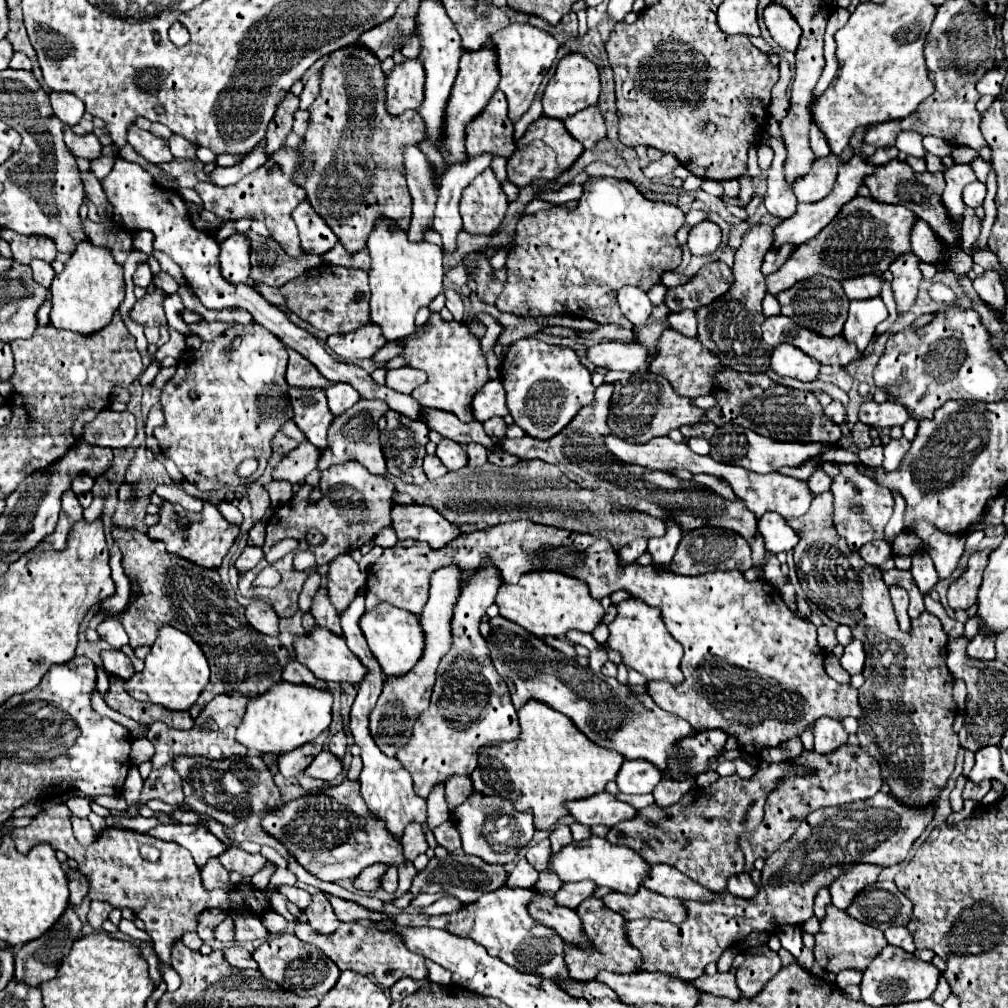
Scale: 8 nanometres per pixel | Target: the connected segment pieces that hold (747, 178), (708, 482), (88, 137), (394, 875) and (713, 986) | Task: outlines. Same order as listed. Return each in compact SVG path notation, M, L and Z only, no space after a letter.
M744 172L744 174L738 178L738 182L740 182L738 200L740 200L740 206L742 206L742 208L746 208L748 202L752 200L752 196L754 196L754 184L752 184L752 180L754 180L754 178L752 178L748 172Z
M696 474L696 476L692 478L692 482L696 482L698 486L706 486L706 488L722 494L724 498L734 498L734 496L736 496L734 490L730 488L730 484L728 484L726 480L718 478L718 476L712 476L712 474Z
M70 128L64 130L64 142L70 148L70 152L76 158L86 158L86 160L96 160L102 156L102 146L100 142L94 138L92 132L84 134L84 136L76 136Z
M388 866L388 868L386 868L384 878L382 878L382 882L380 882L380 888L386 890L388 894L394 894L394 892L396 892L396 888L398 888L398 872L396 872L394 866Z
M716 972L712 976L702 974L696 980L690 980L694 988L700 992L708 992L714 996L724 996L724 998L740 998L740 990L736 988L736 978L732 972Z

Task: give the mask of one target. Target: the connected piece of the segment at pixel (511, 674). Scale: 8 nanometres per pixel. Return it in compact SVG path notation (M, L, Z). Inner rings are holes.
M496 616L490 620L490 628L490 636L486 638L490 658L510 688L514 708L520 708L526 700L536 698L566 714L594 744L620 752L624 760L648 760L660 770L666 770L670 754L676 754L680 748L680 740L696 734L686 720L658 708L648 692L644 692L644 696L634 694L616 678L608 678L602 672L592 672L578 662L572 664L572 658L564 658L562 652L552 650L540 638L524 632L524 628L518 624ZM628 716L644 716L644 722L624 722Z

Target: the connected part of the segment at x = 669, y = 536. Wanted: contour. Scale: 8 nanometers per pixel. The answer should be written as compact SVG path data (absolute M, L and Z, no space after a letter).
M664 518L664 526L666 526L666 534L664 536L648 540L648 552L654 558L652 564L656 568L660 568L660 570L668 568L668 564L670 564L670 560L674 556L676 544L680 542L680 536L682 536L682 528L674 518Z

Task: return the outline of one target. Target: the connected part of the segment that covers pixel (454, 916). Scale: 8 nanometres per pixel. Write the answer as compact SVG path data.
M498 888L480 900L466 904L462 910L442 916L427 916L424 914L394 914L396 924L404 926L430 926L430 928L444 928L456 936L472 938L482 944L492 956L498 956L502 962L510 964L520 972L532 972L538 976L548 978L568 978L568 970L564 968L564 942L562 938L552 932L552 928L544 928L536 924L526 912L528 900L532 892L522 888Z

